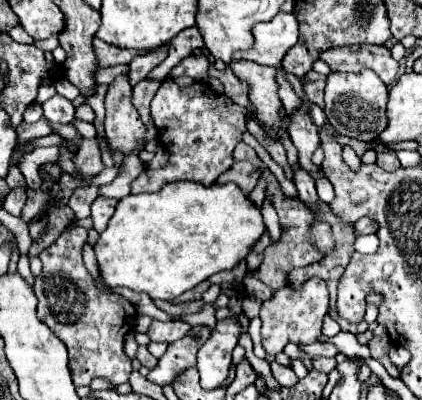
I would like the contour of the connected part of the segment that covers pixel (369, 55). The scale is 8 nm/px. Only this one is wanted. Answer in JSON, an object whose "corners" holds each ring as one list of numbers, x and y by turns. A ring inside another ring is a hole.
{"corners":[[354,45,354,47,340,47,330,49,320,55,332,71,360,71,360,69,372,69,376,75,390,85,398,73,398,63,392,59,388,47,378,45]]}

